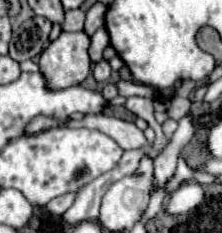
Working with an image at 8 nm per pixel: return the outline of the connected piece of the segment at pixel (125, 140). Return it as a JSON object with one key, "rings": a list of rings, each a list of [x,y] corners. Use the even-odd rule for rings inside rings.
{"rings":[[[87,114],[81,122],[71,120],[65,126],[97,128],[97,130],[105,132],[107,136],[111,136],[123,150],[137,150],[141,146],[147,146],[143,132],[133,122],[125,122],[125,120],[119,120],[113,116],[105,116],[105,114]]]}

